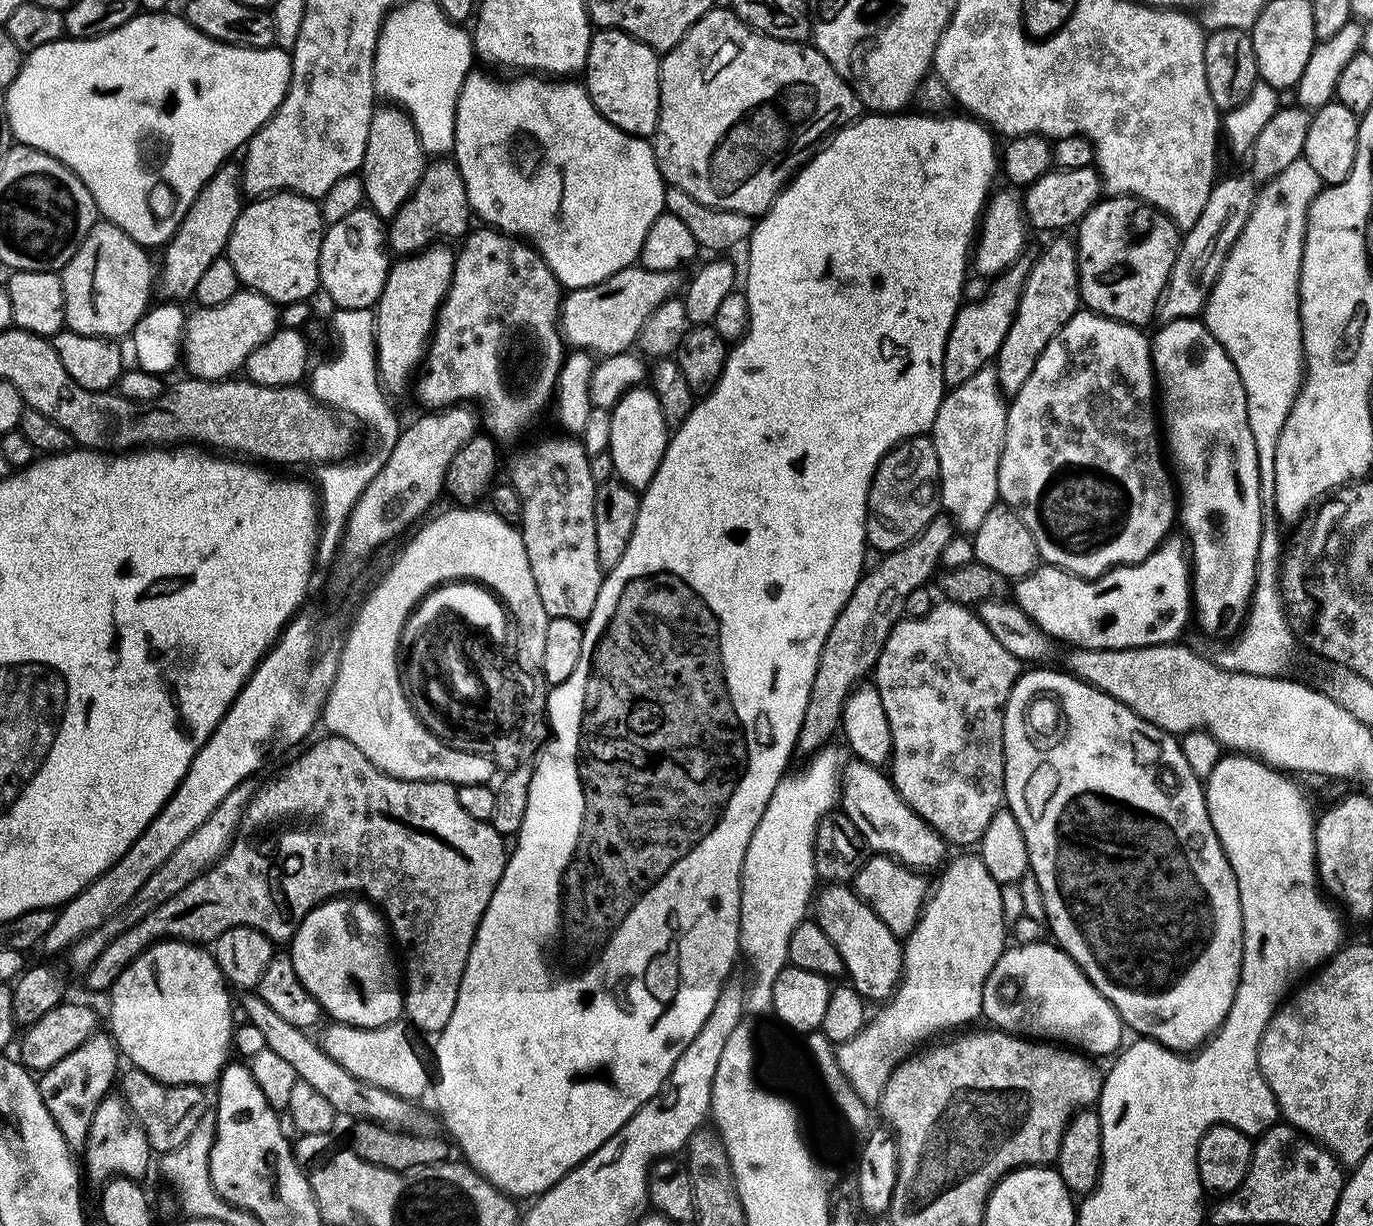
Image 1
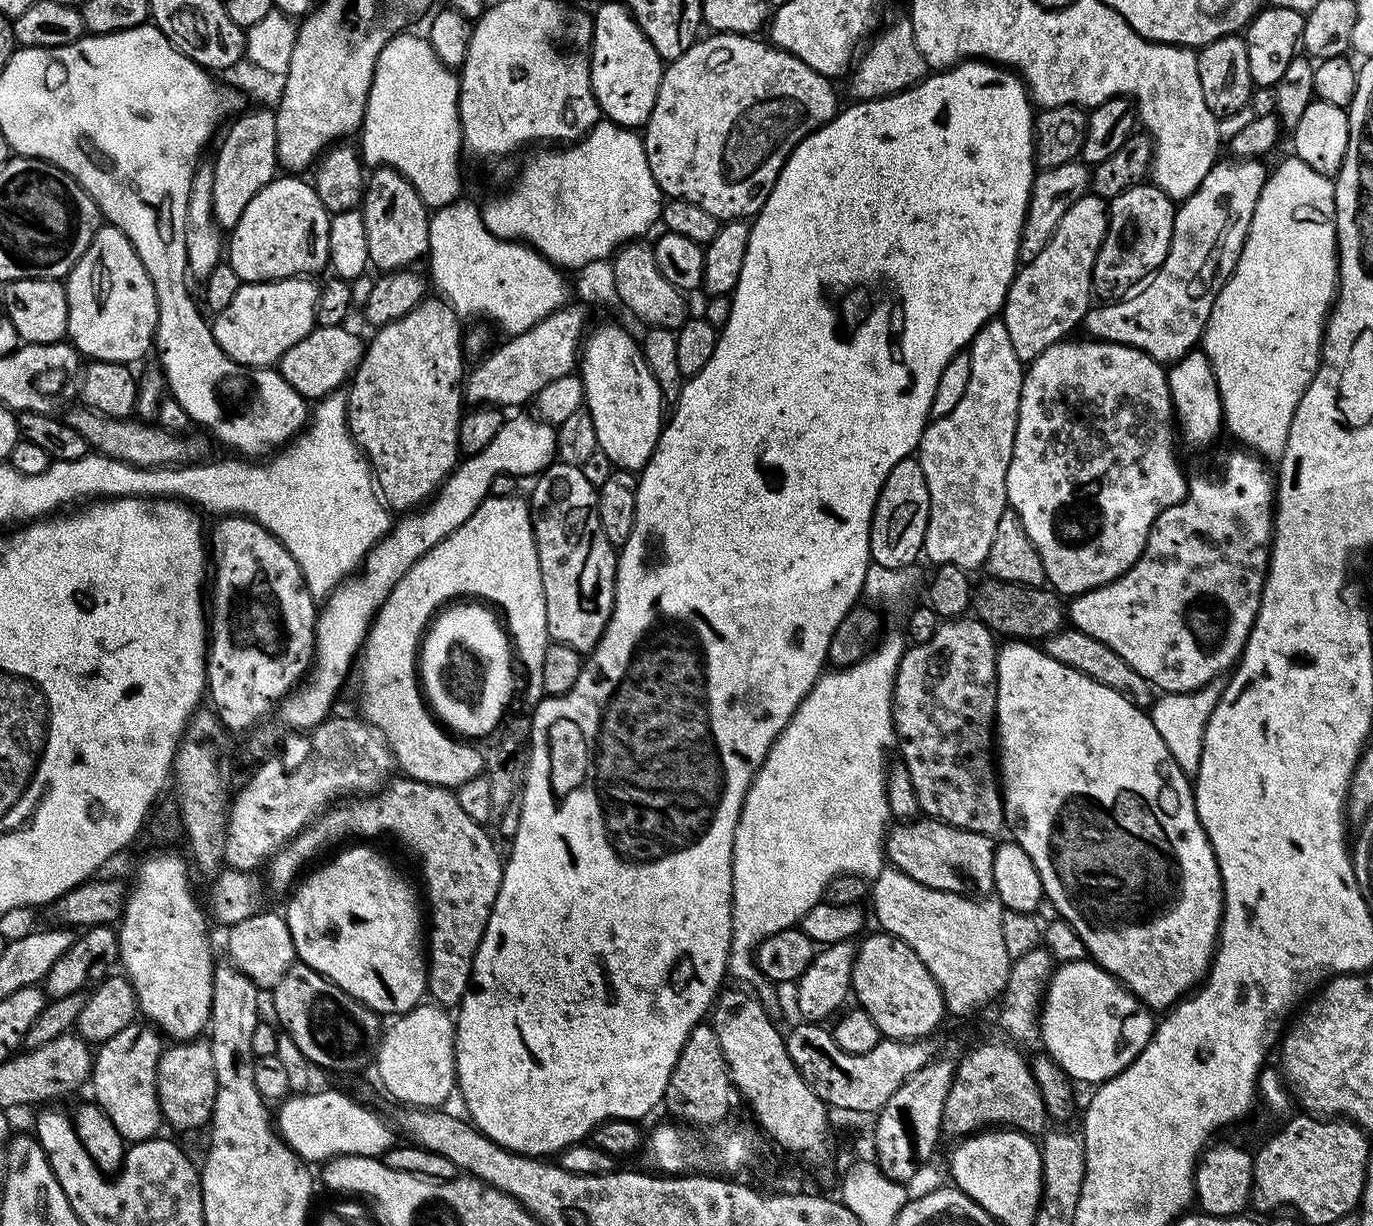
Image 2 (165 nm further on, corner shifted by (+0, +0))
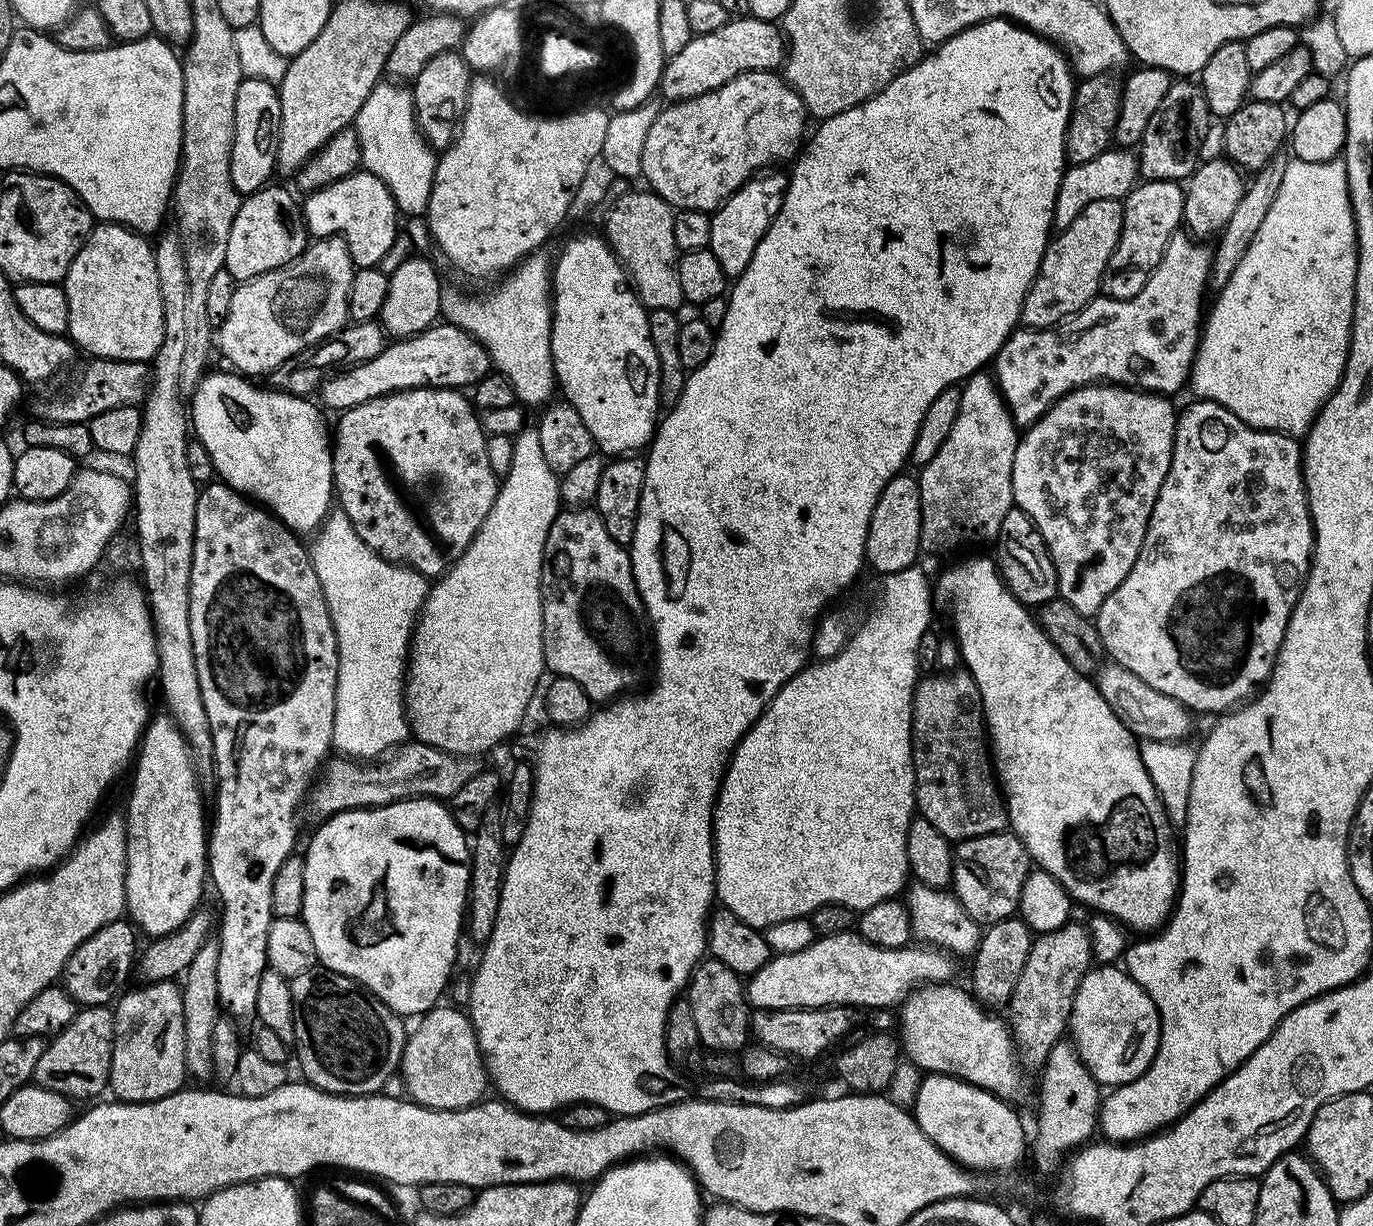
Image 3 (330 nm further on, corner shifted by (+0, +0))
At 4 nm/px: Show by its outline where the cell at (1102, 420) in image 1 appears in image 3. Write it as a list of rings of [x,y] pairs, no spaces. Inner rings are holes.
[[[1101,382],[1088,384],[1084,388],[1076,388],[1067,392],[1061,400],[1055,400],[1042,414],[1039,420],[1027,425],[1028,432],[1019,437],[1013,460],[1013,498],[1015,507],[1024,511],[1038,526],[1046,546],[1050,550],[1050,558],[1056,567],[1056,583],[1059,599],[1070,602],[1074,610],[1083,616],[1091,617],[1100,603],[1123,582],[1126,574],[1130,574],[1130,566],[1134,566],[1134,558],[1138,558],[1138,550],[1144,541],[1144,535],[1150,522],[1150,514],[1154,510],[1154,502],[1158,498],[1158,490],[1162,490],[1162,482],[1170,470],[1172,443],[1176,433],[1176,417],[1178,408],[1171,404],[1169,397],[1155,392],[1146,392],[1135,388],[1125,388],[1119,384]]]

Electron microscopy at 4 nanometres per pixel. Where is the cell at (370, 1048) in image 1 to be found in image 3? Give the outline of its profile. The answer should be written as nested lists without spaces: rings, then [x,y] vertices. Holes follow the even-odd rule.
[[[437,1006],[419,1017],[416,1029],[404,1041],[404,1053],[400,1059],[399,1075],[404,1075],[404,1084],[408,1087],[407,1095],[412,1103],[434,1110],[458,1110],[479,1104],[485,1099],[484,1091],[490,1088],[490,1077],[484,1066],[484,1056],[480,1053],[476,1031],[467,1011],[456,1008]]]

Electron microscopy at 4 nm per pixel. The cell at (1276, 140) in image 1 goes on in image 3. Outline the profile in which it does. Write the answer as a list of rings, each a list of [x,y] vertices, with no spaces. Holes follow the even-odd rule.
[[[1177,230],[1158,267],[1147,273],[1148,281],[1141,286],[1137,296],[1129,300],[1097,298],[1055,328],[1013,331],[996,352],[994,379],[1016,424],[1032,424],[1046,414],[1055,400],[1061,400],[1067,392],[1088,384],[1107,382],[1157,394],[1173,394],[1183,384],[1185,387],[1202,337],[1202,317],[1206,312],[1204,292],[1209,291],[1208,275],[1212,265],[1211,251],[1200,244],[1203,243],[1197,242],[1187,231]]]

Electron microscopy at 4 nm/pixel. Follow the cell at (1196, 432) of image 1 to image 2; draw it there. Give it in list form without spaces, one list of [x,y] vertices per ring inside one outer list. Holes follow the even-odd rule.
[[[1193,350],[1167,369],[1168,389],[1172,395],[1172,411],[1178,432],[1188,444],[1204,448],[1219,438],[1224,428],[1224,411],[1214,378],[1214,370],[1202,350]]]

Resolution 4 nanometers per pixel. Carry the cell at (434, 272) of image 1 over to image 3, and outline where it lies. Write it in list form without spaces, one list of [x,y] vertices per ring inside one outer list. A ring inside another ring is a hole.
[[[411,388],[405,392],[391,392],[389,396],[379,396],[373,400],[362,402],[358,406],[339,413],[340,420],[334,424],[334,443],[332,444],[332,483],[334,496],[338,501],[339,511],[350,518],[358,538],[366,542],[386,560],[406,568],[413,568],[429,578],[439,577],[455,564],[459,556],[470,546],[470,542],[478,534],[482,522],[486,522],[486,514],[496,501],[498,478],[494,470],[490,470],[490,458],[486,458],[486,433],[480,424],[480,417],[474,411],[474,405],[463,391],[454,388]]]

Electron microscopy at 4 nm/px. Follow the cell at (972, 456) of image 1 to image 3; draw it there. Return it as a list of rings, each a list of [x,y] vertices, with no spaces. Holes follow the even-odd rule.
[[[984,370],[978,371],[963,383],[959,414],[954,427],[938,453],[919,471],[919,500],[922,510],[920,546],[923,553],[944,554],[970,544],[995,541],[1003,519],[1015,505],[1013,460],[1020,434],[995,379],[986,373]]]

